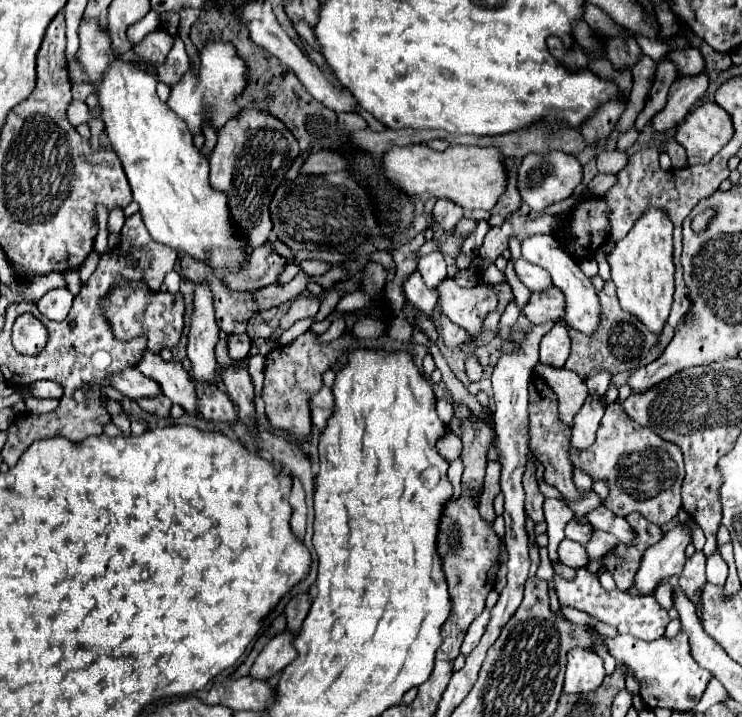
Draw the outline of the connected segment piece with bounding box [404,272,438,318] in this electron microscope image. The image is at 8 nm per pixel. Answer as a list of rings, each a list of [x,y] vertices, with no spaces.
[[[418,272],[410,274],[408,282],[404,284],[404,292],[406,292],[406,298],[418,310],[422,310],[428,318],[432,318],[432,312],[434,312],[434,308],[438,304],[438,292],[426,288],[426,284],[422,282],[422,278],[418,278]]]

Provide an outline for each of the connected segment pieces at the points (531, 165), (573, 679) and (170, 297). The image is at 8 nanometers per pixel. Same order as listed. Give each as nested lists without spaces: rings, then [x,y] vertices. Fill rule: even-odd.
[[[528,154],[518,168],[518,190],[522,200],[532,208],[532,212],[542,212],[546,206],[570,198],[580,182],[582,166],[572,154]]]
[[[570,650],[566,664],[566,694],[586,694],[596,690],[604,680],[602,658],[588,650]]]
[[[120,282],[106,298],[104,302],[106,318],[114,330],[114,336],[118,340],[130,340],[136,336],[146,334],[148,336],[148,350],[160,352],[162,348],[174,348],[182,336],[184,328],[184,298],[182,294],[172,292],[158,292],[150,294],[144,282],[128,284]]]

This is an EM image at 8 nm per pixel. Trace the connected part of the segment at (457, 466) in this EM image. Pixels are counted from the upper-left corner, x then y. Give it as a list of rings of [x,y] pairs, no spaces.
[[[460,458],[454,460],[447,471],[448,479],[452,483],[454,494],[452,496],[453,499],[457,499],[461,493],[461,477],[463,473],[464,467]]]

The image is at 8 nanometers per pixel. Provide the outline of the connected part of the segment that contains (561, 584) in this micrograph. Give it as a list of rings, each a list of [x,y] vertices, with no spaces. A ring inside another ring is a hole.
[[[578,568],[576,578],[572,582],[566,582],[560,576],[554,576],[554,584],[556,584],[556,594],[562,606],[574,606],[582,612],[588,612],[596,620],[608,622],[608,625],[614,627],[619,634],[629,634],[640,640],[652,642],[664,636],[664,630],[670,622],[668,612],[654,598],[638,598],[620,590],[604,590],[598,582],[598,576],[588,572],[588,568]]]

